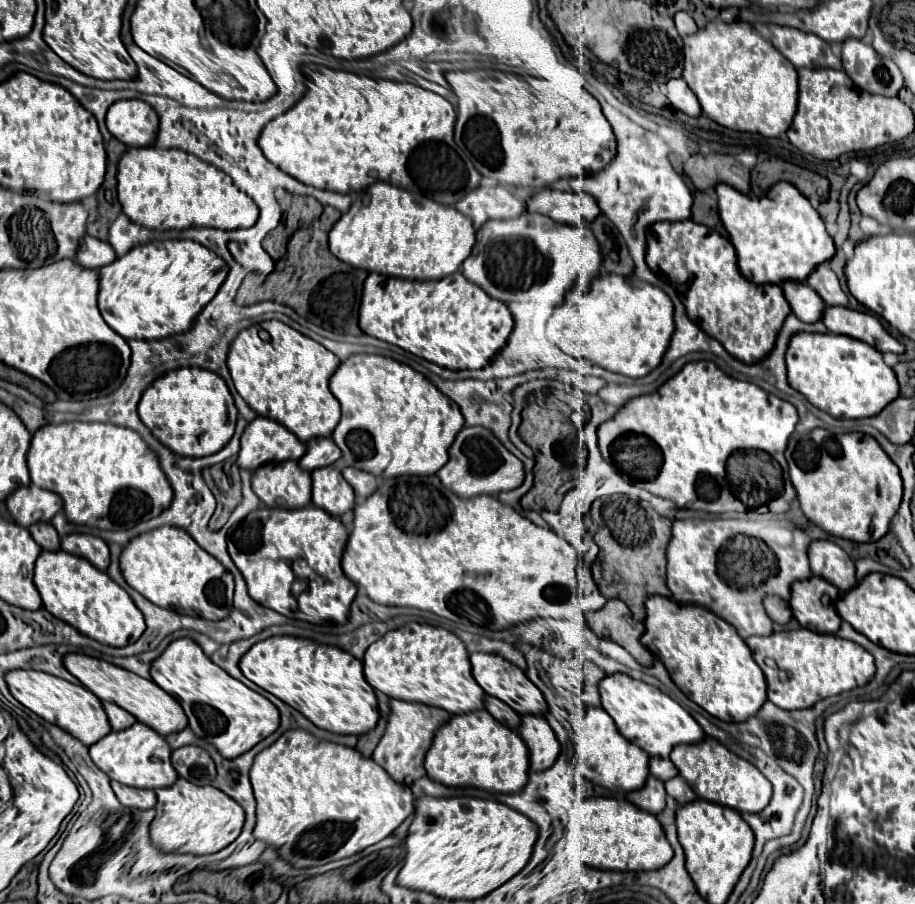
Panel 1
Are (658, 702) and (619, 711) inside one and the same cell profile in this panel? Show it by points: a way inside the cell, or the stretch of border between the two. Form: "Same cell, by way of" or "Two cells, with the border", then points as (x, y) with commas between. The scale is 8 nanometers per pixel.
Same cell, by way of (632, 702)

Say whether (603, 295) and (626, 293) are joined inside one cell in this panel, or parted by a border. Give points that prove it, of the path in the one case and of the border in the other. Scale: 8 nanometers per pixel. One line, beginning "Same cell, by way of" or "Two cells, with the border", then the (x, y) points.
Same cell, by way of (614, 288)

